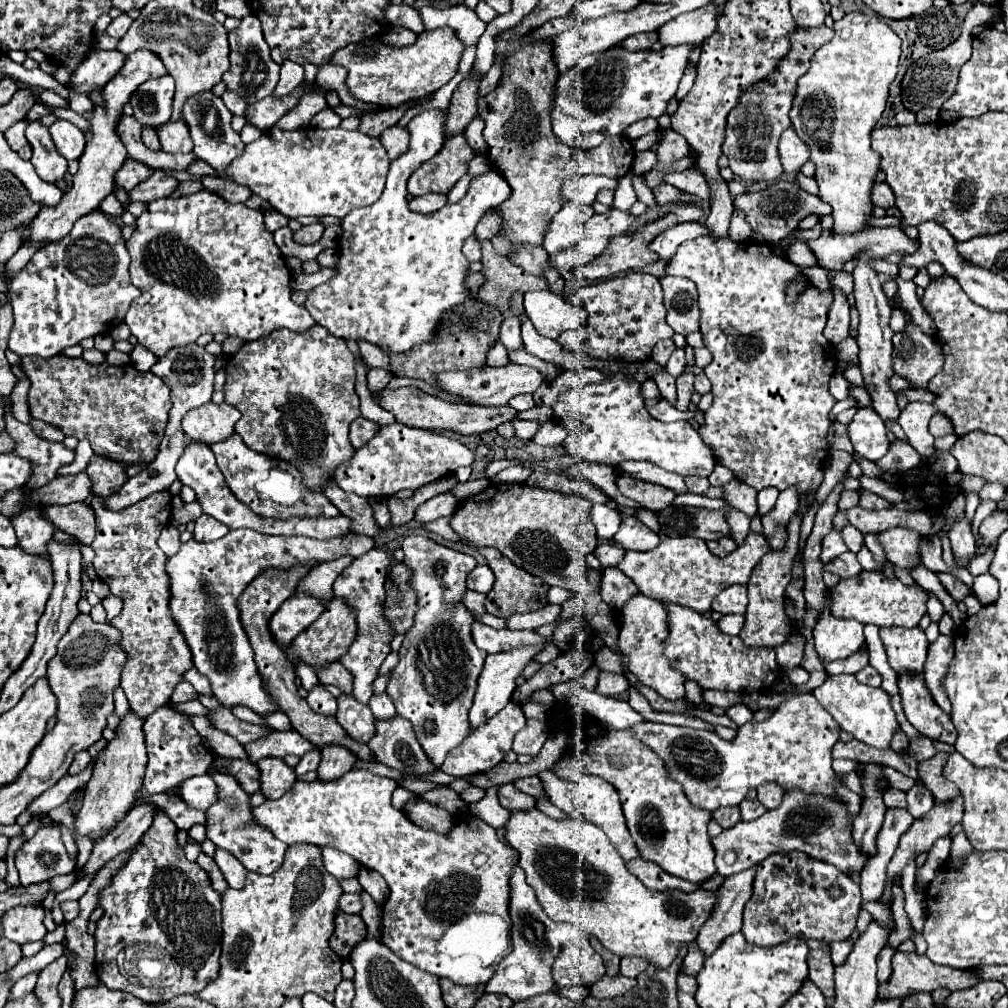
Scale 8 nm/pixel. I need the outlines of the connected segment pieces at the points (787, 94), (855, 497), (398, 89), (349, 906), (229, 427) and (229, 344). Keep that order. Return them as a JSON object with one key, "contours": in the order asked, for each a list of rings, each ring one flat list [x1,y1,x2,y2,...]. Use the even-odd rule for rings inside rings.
{"contours":[[[816,26,816,28,796,28,790,34,790,52,778,62,776,70,756,82,754,86,746,88,744,94,738,98,738,104,728,114,726,124,726,138,722,144,722,154,730,160,730,170,746,180,746,182,772,182,782,176,782,164,778,158,778,138,782,130,790,128,790,106,796,90,796,82,800,76,806,74,810,66,810,58,814,56,814,50,828,42,834,36,834,30,828,26]],[[848,490,842,494,840,498,840,510,848,510,850,506,856,506,860,500,860,492,858,490]],[[448,26,426,30,408,48,388,48,378,40,370,40,358,46,346,46,334,54,332,64,348,68,346,86,356,100,376,104,380,108,394,108,408,100,434,94,440,86,450,82,458,72,464,52,462,40]],[[342,894,338,904,340,904,340,908,342,908,346,914,360,914,360,910,362,910,360,894]],[[208,402,188,412,182,420,182,428,194,442,214,444,234,434,234,424,238,422,238,418,240,412,234,406,226,402,222,404]],[[228,337,224,342,222,342,222,353,224,355,232,355,238,352,238,350,243,346,244,341,238,337]]]}

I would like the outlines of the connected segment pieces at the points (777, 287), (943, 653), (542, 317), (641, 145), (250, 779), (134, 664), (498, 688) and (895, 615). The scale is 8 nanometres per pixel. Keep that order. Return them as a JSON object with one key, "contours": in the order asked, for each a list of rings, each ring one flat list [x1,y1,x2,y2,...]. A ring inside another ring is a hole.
{"contours":[[[700,236,682,242,676,254,668,258,666,274,686,276,696,284,700,332,704,336,704,346,714,356,710,366,704,368,704,374,712,382,714,402,704,412,704,424,698,430,702,442,714,452,718,464,726,466,740,482,752,486,758,492,768,486,774,486,778,490,794,486,798,492,796,512,808,512,816,502,816,490,822,482,824,460,830,452,830,446,826,442,830,428,828,416,832,406,836,404,836,398,828,392,828,382,836,370,836,354,834,346,826,342,822,334,830,308,830,292,820,294,810,284,798,298,798,302,794,306,788,306,784,292,790,284,790,278,796,278,800,274,800,268,788,262,784,256,772,252,768,244,738,244,730,238],[790,438,812,442,790,442]],[[938,636,938,640,934,644,930,644,930,648,928,648,928,660,926,660,926,668,924,668,926,688,930,690,934,702,948,714,950,714,950,700,948,700,946,690,942,688,942,680,948,672,952,658,954,658,952,636]],[[550,290,528,292,524,296,524,308,536,332,546,338,558,338,566,330,586,326,586,310,568,304]],[[652,132,652,134,640,136,640,138,632,140,632,144,634,144,634,148,636,148,638,152,642,152,642,150,652,150,652,148,654,148,654,144,658,144,658,134,656,134,656,132]],[[216,758,212,762,212,768,216,772,234,776,238,780,238,784,242,786,242,790,246,790,246,794,254,794,260,790,260,770,252,762,234,760,234,758]],[[158,492,134,506,112,512,102,506,102,500,94,496,92,506,96,510,96,538,92,550,96,552,94,568,100,580,104,580,110,592,122,598,122,612,110,620,120,630,120,646,128,660,122,670,122,688,130,700,130,708,146,718,160,706,168,704,170,694,182,674,190,670,190,650,178,634,178,626,170,618,170,580,166,580,166,556,158,548,156,540,160,532,170,524,170,492]],[[534,644,534,646,520,646,520,648,514,648,514,650,508,650,508,652,502,652,502,654,488,654,486,658,486,664,484,664,484,670,478,678,478,688,476,688,476,696,474,696,474,706,470,710,470,726,472,730,478,728,480,724,484,724,490,716,494,716,496,712,500,712,508,702,510,702,510,696,516,688,516,678,522,674,524,666,528,662,532,662,532,658,544,650,542,644]],[[862,570,858,576,840,580,840,584,832,588,832,612,840,618,854,618,862,624,916,628,926,614,926,602,928,594,920,586,906,586,898,578,884,576,884,572]]]}

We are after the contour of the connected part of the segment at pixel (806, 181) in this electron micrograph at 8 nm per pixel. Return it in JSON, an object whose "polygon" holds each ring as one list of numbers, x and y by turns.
{"polygon":[[799,172,796,176,796,181,798,182,798,185,806,192,815,196,819,195,817,182,813,177,806,177,801,172]]}

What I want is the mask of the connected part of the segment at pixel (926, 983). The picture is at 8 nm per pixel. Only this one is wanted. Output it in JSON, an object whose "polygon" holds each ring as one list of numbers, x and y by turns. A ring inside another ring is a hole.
{"polygon":[[896,952,892,958,892,976,888,978,886,984,878,986,878,998,880,1000,890,1000,890,998,906,998,918,992,934,992,936,988,946,988,950,992,956,990,966,990,972,988,980,982,976,968,968,968,968,970,954,970,948,966,938,966,934,962,930,962,928,956,918,956,916,952]]}

